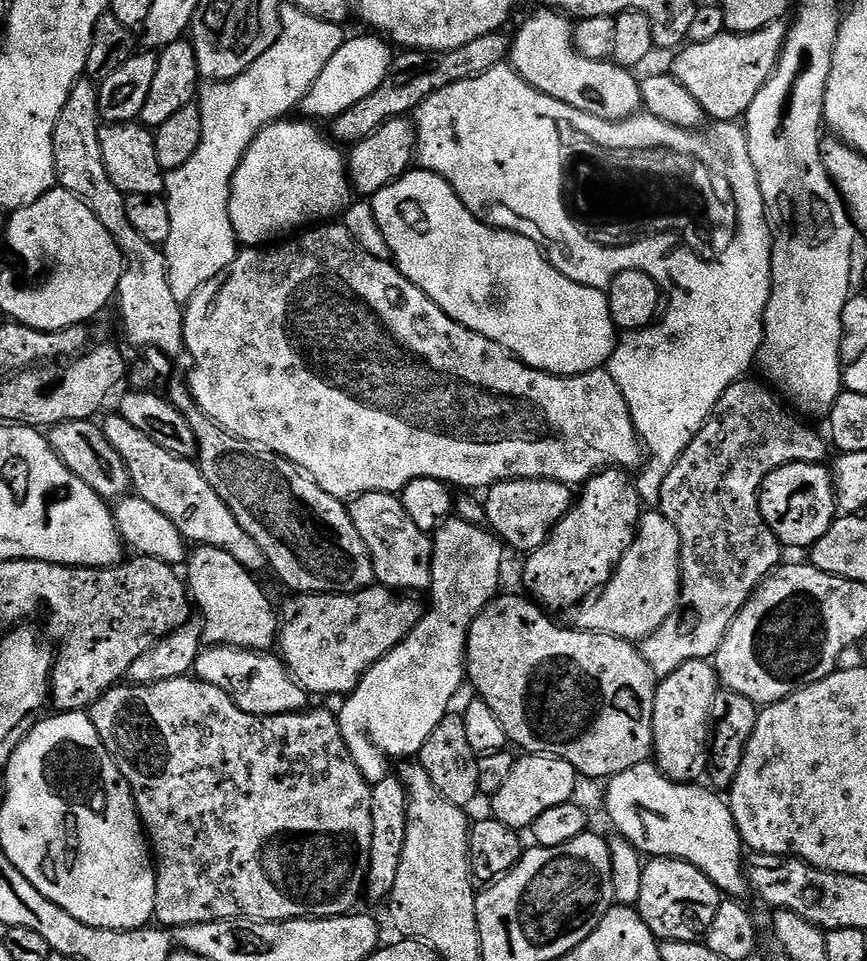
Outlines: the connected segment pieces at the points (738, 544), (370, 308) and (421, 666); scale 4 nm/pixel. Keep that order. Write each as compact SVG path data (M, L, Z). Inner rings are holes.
M745 378L726 389L702 430L690 446L686 446L678 462L674 462L666 474L666 482L662 482L658 510L680 532L680 595L678 610L639 645L640 653L658 678L678 670L682 662L715 657L718 646L722 646L722 638L726 638L726 630L730 630L742 606L781 563L781 542L758 515L758 493L764 479L787 464L824 464L827 461L829 441L825 437L824 441L808 425L811 423L789 411L771 387L760 384Z
M324 222L319 226L309 227L307 230L293 235L291 238L285 239L275 246L248 246L243 250L237 251L234 262L223 273L222 279L217 278L206 286L202 286L202 290L198 290L198 294L194 294L194 298L188 300L184 308L184 352L186 356L192 359L192 373L186 377L188 391L192 393L192 397L196 400L198 407L218 427L225 428L231 436L237 436L239 440L245 440L247 444L258 444L261 448L268 448L274 454L286 458L295 468L299 468L300 471L306 473L314 483L322 486L322 490L326 490L326 494L337 496L345 502L351 501L353 498L367 492L399 494L403 492L407 484L414 482L419 476L445 481L460 490L477 490L476 488L487 490L494 484L501 484L504 480L557 480L559 484L580 486L587 482L591 476L595 476L597 472L603 472L605 468L636 470L642 464L640 436L634 430L634 422L630 418L630 410L626 406L626 398L622 394L622 390L618 390L618 382L614 382L614 378L608 371L604 368L595 368L593 372L587 372L581 376L551 376L549 372L540 372L536 368L528 367L527 364L523 364L519 358L512 355L511 352L508 352L502 346L490 342L490 338L482 338L482 334L471 332L470 329L461 324L455 324L425 292L418 290L418 286L410 283L396 269L395 263L392 260L379 260L361 250L352 241L352 235L345 230L343 223L340 222Z
M449 518L436 529L432 536L432 587L430 589L430 597L432 596L432 605L427 605L426 611L421 615L420 621L414 626L414 630L405 640L398 646L394 646L394 650L390 650L380 661L374 665L369 672L365 672L360 677L360 685L352 692L347 693L345 702L341 708L338 708L338 719L340 729L344 735L346 746L350 750L350 754L354 758L354 762L364 771L365 776L369 776L371 772L385 771L384 756L404 756L400 758L415 757L422 750L422 746L426 746L426 738L430 738L430 734L434 734L434 726L438 726L438 722L442 722L444 716L449 715L452 699L456 696L456 691L463 685L466 680L466 653L468 651L468 635L470 634L470 626L474 622L474 618L479 614L491 600L496 599L500 588L500 571L504 568L504 552L506 548L503 543L487 527L480 524L470 524L462 522L455 518Z

